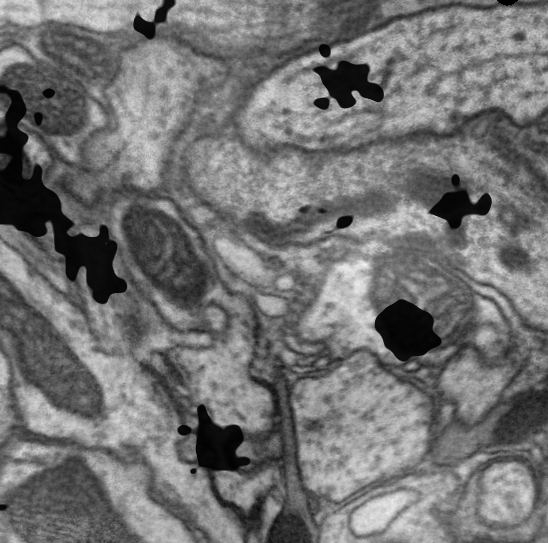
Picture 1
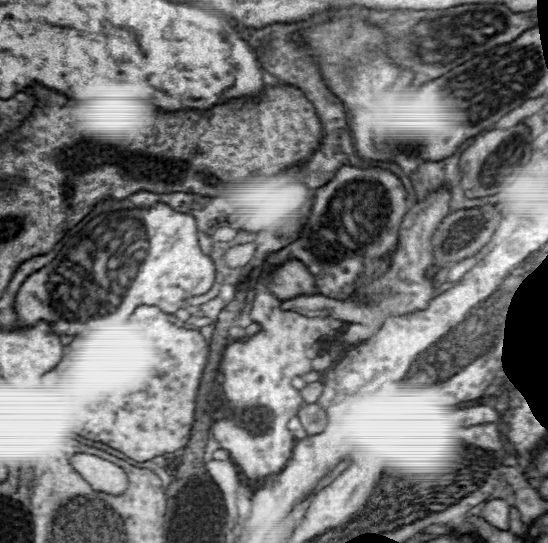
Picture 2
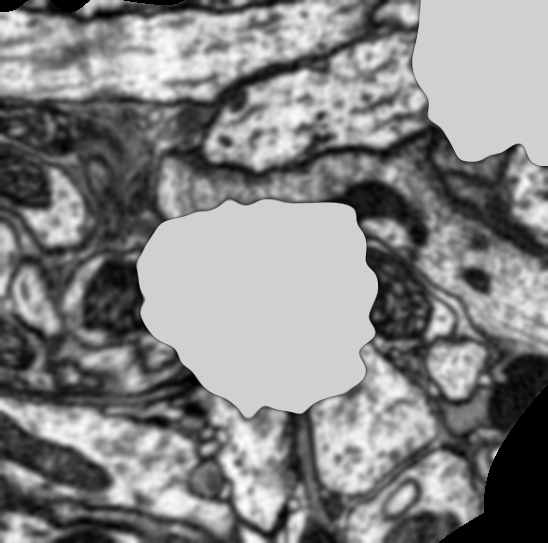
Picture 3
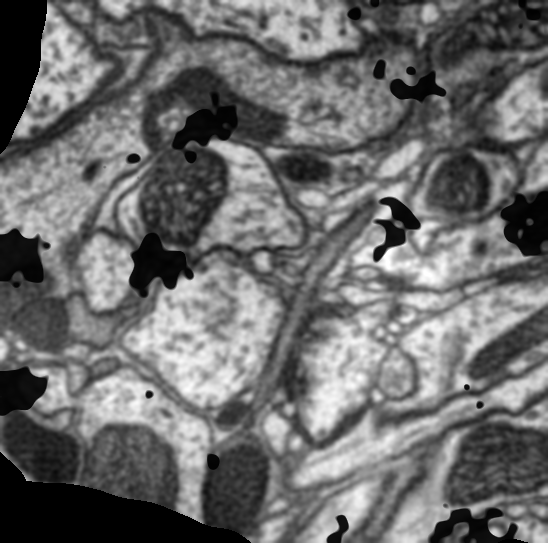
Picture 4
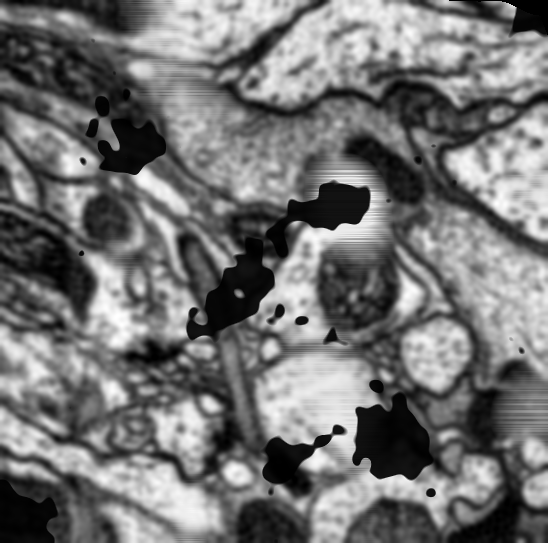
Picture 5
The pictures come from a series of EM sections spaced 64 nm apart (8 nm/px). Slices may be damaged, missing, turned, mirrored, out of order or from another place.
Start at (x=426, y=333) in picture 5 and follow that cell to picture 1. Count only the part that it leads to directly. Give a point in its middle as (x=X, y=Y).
(x=480, y=387)

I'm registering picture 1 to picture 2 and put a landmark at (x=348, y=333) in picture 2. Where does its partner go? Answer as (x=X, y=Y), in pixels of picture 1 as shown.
(x=160, y=360)

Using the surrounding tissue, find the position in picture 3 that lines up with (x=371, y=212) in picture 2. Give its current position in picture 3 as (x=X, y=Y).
(x=109, y=304)

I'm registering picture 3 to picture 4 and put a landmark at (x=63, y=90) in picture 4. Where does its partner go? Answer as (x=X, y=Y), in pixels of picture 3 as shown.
(x=521, y=217)

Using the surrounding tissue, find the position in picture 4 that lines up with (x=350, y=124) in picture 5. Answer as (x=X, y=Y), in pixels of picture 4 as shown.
(x=228, y=57)

